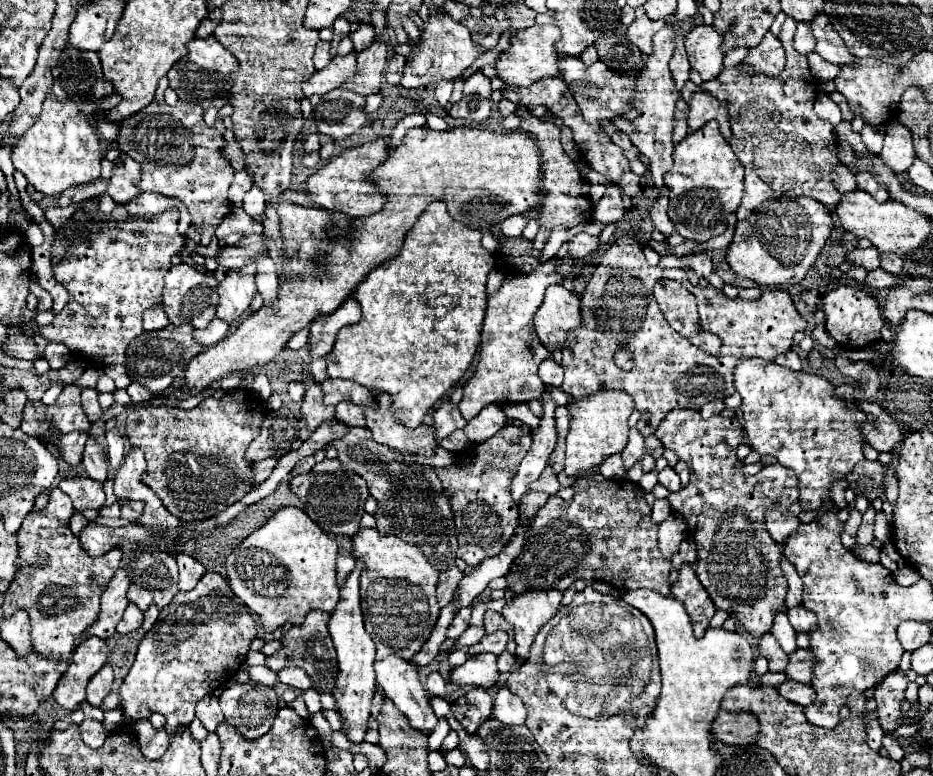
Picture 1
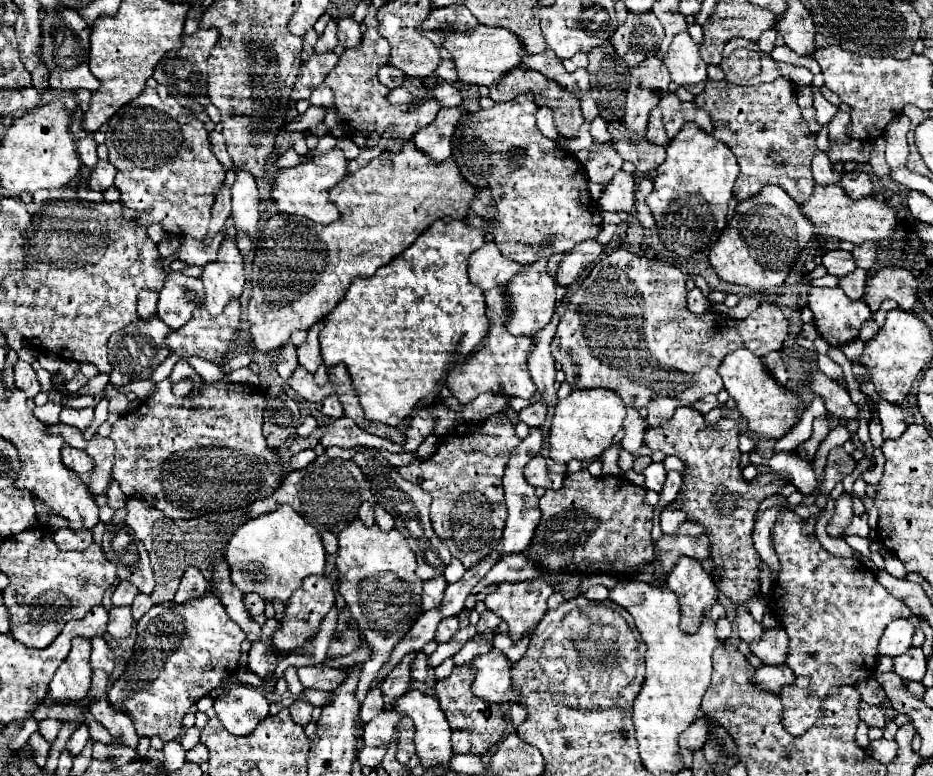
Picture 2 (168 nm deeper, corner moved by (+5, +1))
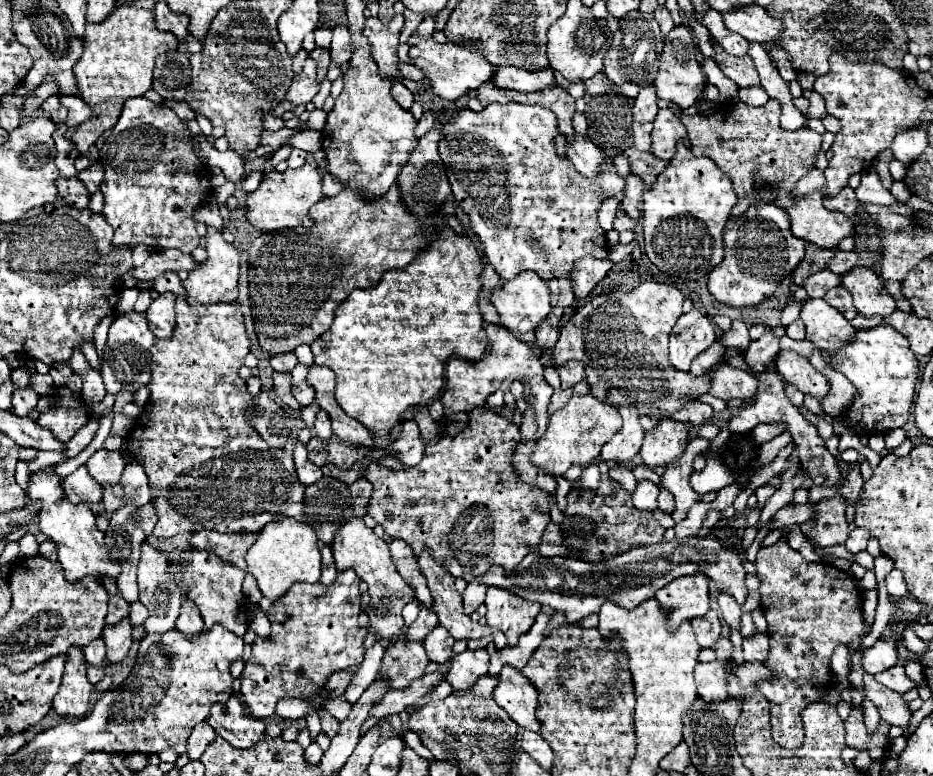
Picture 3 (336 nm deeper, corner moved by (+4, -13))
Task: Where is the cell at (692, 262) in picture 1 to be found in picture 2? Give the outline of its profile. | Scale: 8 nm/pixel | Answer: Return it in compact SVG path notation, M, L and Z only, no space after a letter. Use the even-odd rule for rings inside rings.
M696 287L696 289L692 289L690 293L688 293L688 303L686 303L686 307L694 313L694 315L704 315L704 313L708 313L710 311L710 301L704 297L704 293Z

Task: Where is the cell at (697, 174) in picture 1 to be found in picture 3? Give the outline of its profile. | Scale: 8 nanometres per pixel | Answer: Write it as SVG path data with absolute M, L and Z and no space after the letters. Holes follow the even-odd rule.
M683 141L677 143L675 157L665 165L657 175L653 187L643 195L643 235L645 235L645 253L651 263L663 273L675 275L679 279L701 279L713 267L723 261L723 227L729 219L737 195L727 173L723 173L715 161L707 157L695 157Z

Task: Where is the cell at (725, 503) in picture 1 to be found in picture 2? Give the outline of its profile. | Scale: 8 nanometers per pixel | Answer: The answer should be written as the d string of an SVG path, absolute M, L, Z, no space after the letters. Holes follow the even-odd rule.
M682 407L670 421L658 427L646 429L644 445L664 455L674 455L686 463L684 487L680 493L682 511L690 521L698 521L706 527L712 541L712 563L716 565L714 581L716 587L730 597L732 603L744 603L750 595L760 591L760 555L752 543L752 529L760 501L778 493L786 481L778 479L776 473L762 473L754 481L744 481L740 471L738 451L740 427L734 419L720 419L714 427L706 427L704 415L692 407Z

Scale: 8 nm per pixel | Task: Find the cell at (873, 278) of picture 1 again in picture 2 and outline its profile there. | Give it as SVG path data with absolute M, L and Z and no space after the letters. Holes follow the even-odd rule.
M854 269L852 273L848 273L846 277L840 277L838 281L838 287L844 289L844 293L850 297L850 299L862 299L864 295L864 281L866 281L868 273L864 269Z

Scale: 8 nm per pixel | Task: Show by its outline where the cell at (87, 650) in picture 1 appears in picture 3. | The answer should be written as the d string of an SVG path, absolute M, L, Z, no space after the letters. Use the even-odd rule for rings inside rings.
M71 647L67 655L69 659L65 663L61 689L53 699L53 709L59 715L85 717L93 695L93 685L87 679L87 663L81 647Z

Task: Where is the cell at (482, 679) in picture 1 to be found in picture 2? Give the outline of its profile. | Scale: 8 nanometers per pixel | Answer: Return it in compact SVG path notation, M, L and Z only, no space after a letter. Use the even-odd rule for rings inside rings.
M492 649L490 653L476 657L472 665L476 667L476 679L472 685L474 695L478 693L478 697L494 703L520 703L520 693L510 677L512 663L506 661L506 655Z

